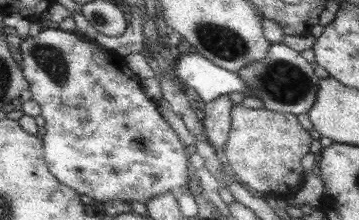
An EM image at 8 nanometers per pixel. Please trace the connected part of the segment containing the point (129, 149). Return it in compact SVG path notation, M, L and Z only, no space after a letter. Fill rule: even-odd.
M50 28L40 31L38 36L28 36L22 40L21 51L23 54L22 68L25 70L25 75L30 81L33 96L43 108L43 117L46 120L46 156L50 165L50 170L63 183L66 183L70 188L77 190L81 195L89 200L100 200L102 203L110 201L124 202L141 202L147 203L154 196L168 191L172 192L172 188L178 186L186 186L188 182L188 158L186 158L186 150L184 144L178 140L178 136L174 134L174 130L164 122L162 114L158 112L158 106L154 102L150 102L149 96L144 94L142 86L140 86L140 78L132 72L126 57L104 50L100 46L93 44L78 32L65 31L59 28Z

